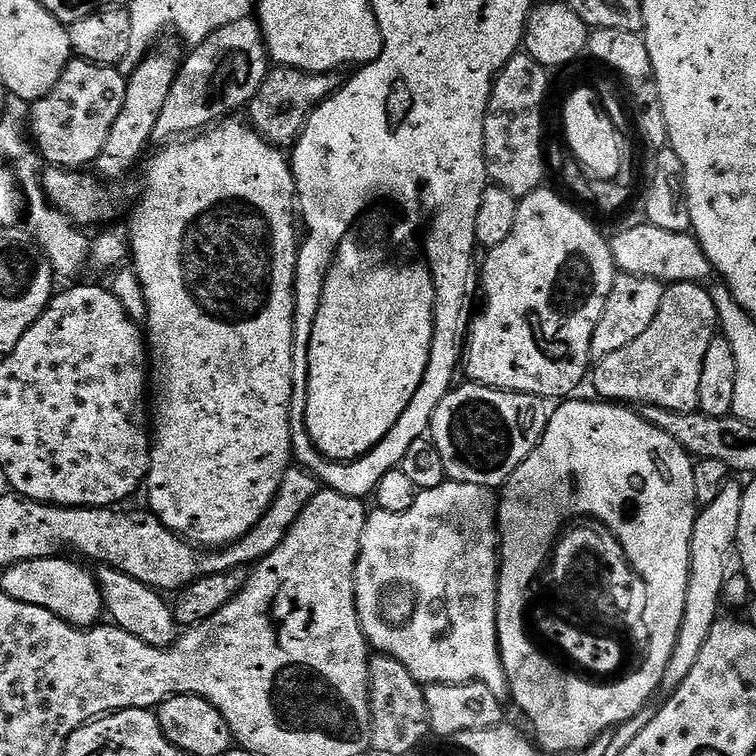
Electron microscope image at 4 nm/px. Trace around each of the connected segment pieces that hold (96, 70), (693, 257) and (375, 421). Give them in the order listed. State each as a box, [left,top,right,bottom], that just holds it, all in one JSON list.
[[26,58,127,170],[611,222,713,285],[304,219,436,462]]

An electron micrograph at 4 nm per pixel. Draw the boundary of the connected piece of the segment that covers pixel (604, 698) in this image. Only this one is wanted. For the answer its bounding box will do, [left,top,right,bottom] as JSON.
[496,398,698,753]

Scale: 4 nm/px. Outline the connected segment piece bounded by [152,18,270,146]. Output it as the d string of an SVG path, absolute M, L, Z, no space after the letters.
M252 18L230 22L230 26L214 30L210 38L189 52L192 53L183 57L174 86L170 86L170 98L166 98L162 114L158 114L158 126L154 126L152 138L160 146L199 133L239 113L236 112L239 108L240 111L247 109L270 71L264 35L260 32L259 23Z

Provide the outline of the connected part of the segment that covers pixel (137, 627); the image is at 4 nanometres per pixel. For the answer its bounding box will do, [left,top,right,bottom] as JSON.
[94,566,176,648]

